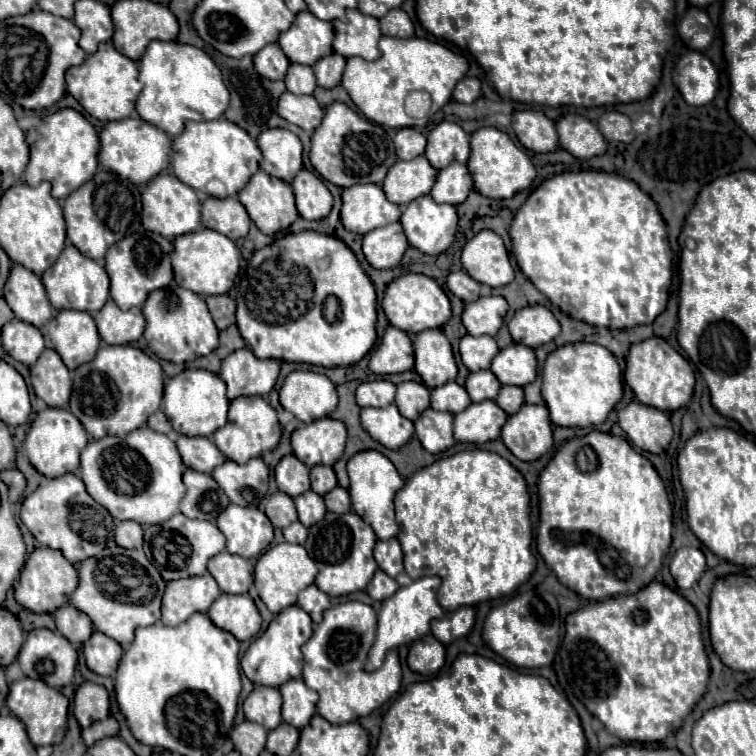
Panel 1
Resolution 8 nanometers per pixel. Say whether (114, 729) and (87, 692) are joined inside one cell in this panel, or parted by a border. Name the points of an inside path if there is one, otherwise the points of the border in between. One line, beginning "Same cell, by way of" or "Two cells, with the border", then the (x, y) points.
Two cells, with the border (81, 728), (88, 728), (92, 723), (104, 720), (105, 718), (108, 718), (111, 715)

